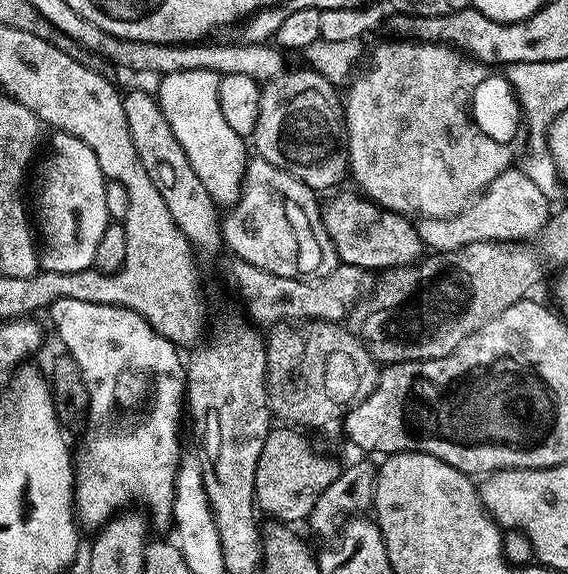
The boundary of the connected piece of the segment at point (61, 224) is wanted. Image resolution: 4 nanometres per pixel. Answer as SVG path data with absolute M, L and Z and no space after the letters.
M63 131L53 136L50 156L42 167L42 184L32 211L38 214L36 231L40 236L40 267L43 271L88 271L94 267L96 245L104 237L108 222L104 205L107 178L102 174L96 153Z

